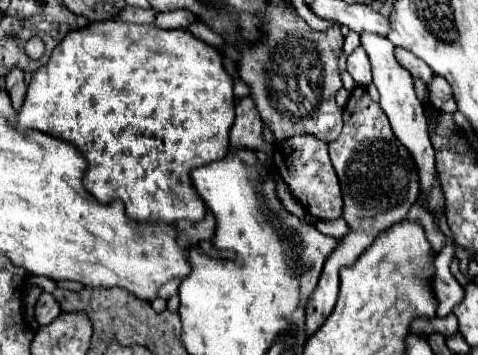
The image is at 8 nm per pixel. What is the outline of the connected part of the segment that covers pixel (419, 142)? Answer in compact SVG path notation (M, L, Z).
M361 33L361 47L365 49L369 61L371 61L371 69L373 69L373 83L379 89L381 95L381 107L387 113L387 117L391 119L391 127L395 129L395 135L401 139L401 143L411 151L411 155L415 155L415 163L419 167L419 177L421 177L421 187L423 187L423 197L419 197L421 201L425 199L427 207L431 211L443 211L445 209L445 199L443 199L443 191L439 187L437 171L435 171L435 151L433 145L429 141L427 135L427 117L423 113L423 103L419 101L415 87L413 87L413 77L411 73L395 59L395 47L391 45L391 41L387 37L379 37L375 33Z

